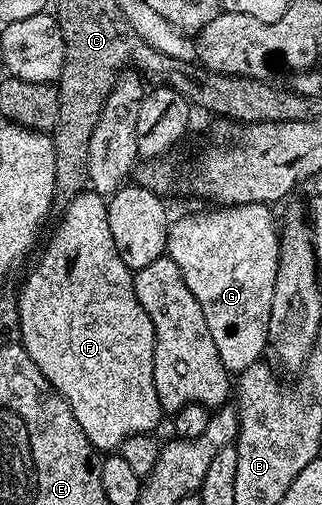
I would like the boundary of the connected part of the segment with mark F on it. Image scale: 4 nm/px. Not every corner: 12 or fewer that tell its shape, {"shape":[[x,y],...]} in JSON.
{"shape":[[107,199],[65,203],[20,345],[98,452],[157,431],[152,320]]}

